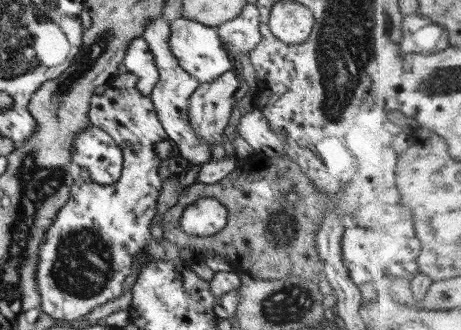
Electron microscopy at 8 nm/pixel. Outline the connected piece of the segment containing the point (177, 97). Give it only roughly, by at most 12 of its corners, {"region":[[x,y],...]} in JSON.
{"region":[[151,17],[140,36],[158,72],[153,114],[180,157],[205,163],[211,147],[187,116],[199,82],[178,65],[168,23]]}

